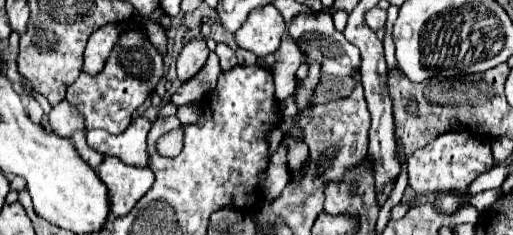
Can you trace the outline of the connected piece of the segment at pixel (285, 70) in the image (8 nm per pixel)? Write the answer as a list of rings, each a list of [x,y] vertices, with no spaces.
[[[288,35],[284,37],[278,55],[276,55],[276,63],[270,69],[274,75],[274,85],[276,85],[276,99],[278,101],[286,101],[294,89],[296,89],[296,81],[294,81],[294,73],[300,67],[302,61],[302,51],[300,47],[294,43],[294,39],[290,39]]]

